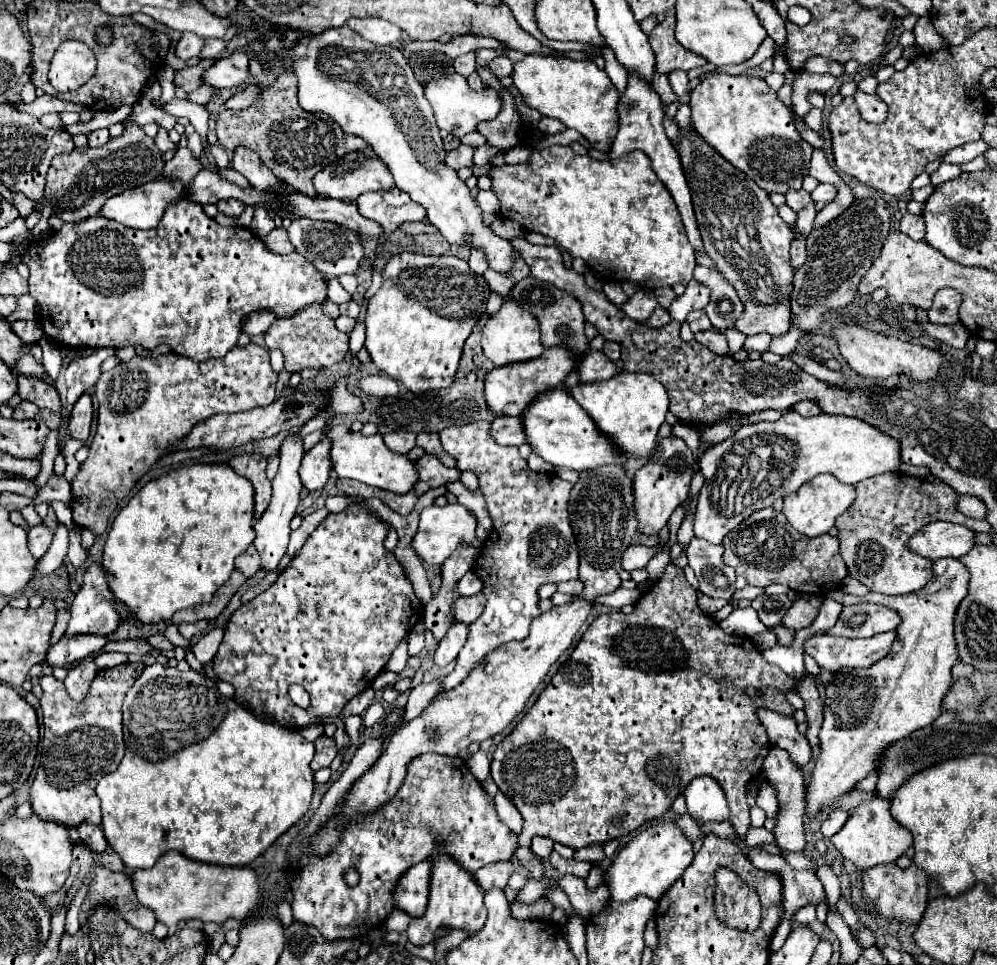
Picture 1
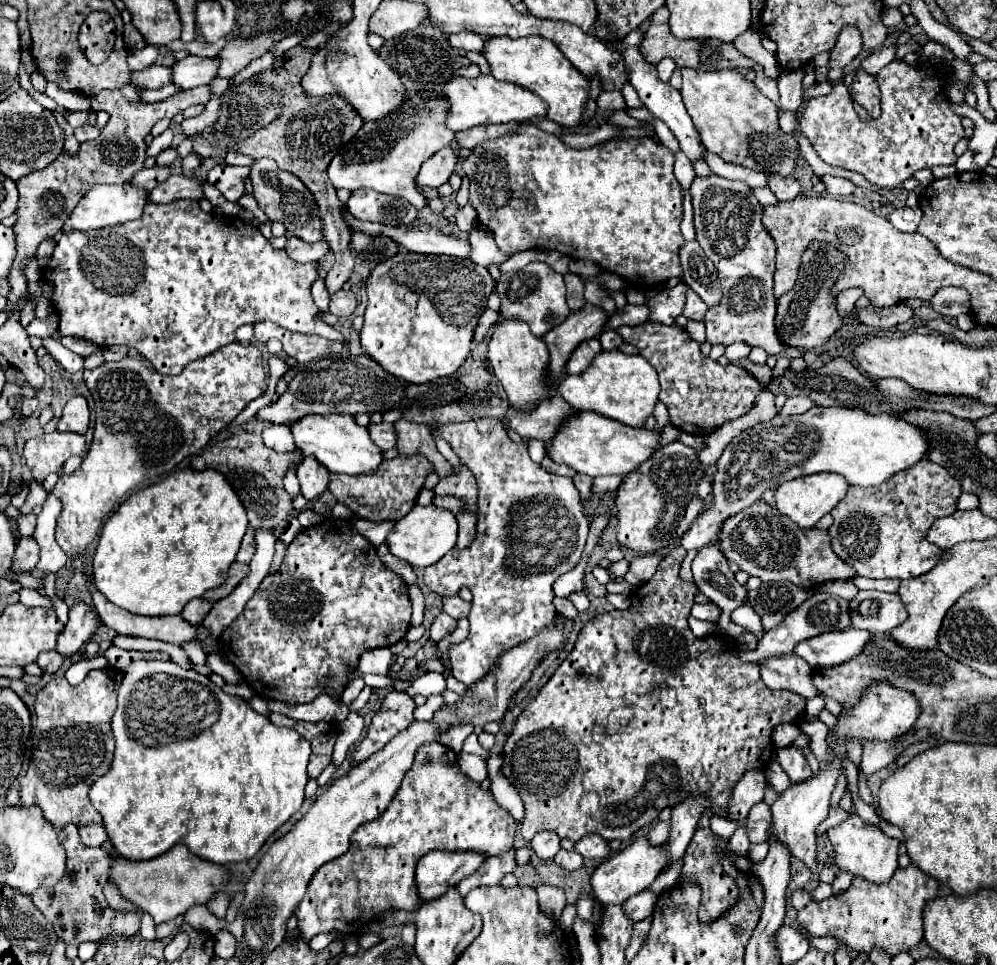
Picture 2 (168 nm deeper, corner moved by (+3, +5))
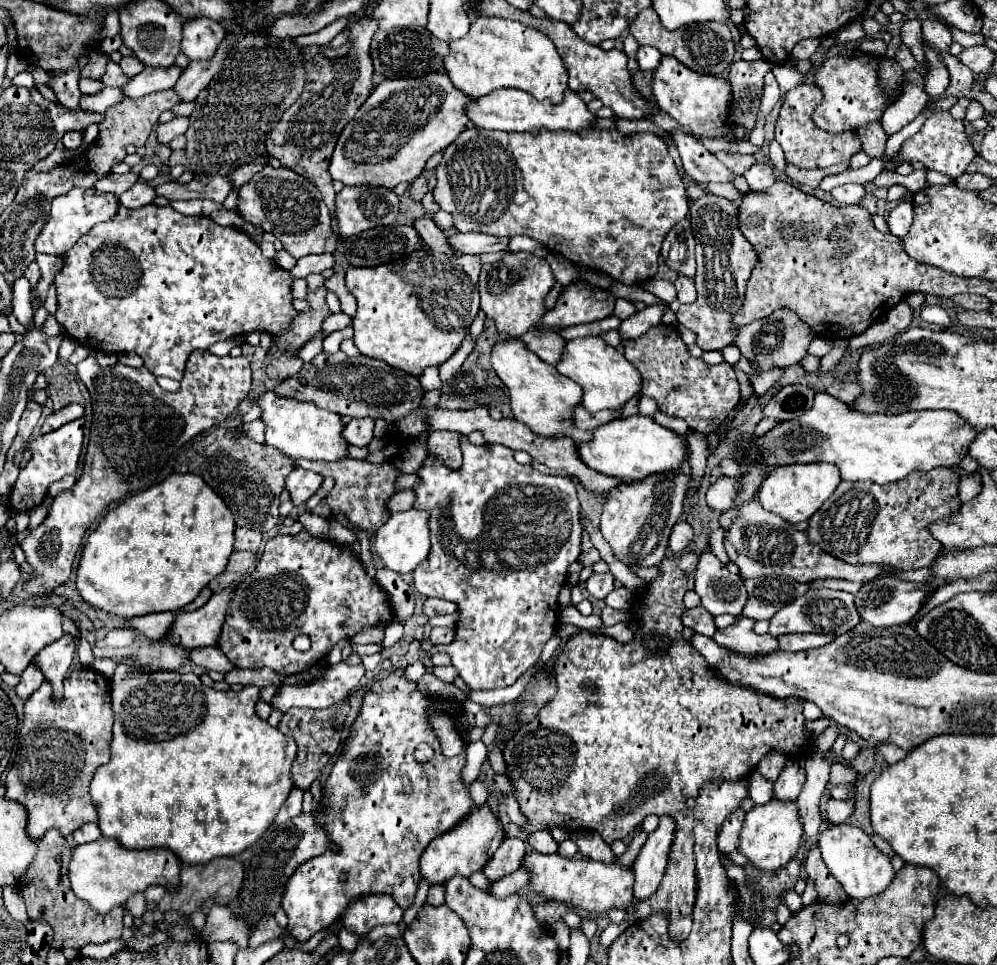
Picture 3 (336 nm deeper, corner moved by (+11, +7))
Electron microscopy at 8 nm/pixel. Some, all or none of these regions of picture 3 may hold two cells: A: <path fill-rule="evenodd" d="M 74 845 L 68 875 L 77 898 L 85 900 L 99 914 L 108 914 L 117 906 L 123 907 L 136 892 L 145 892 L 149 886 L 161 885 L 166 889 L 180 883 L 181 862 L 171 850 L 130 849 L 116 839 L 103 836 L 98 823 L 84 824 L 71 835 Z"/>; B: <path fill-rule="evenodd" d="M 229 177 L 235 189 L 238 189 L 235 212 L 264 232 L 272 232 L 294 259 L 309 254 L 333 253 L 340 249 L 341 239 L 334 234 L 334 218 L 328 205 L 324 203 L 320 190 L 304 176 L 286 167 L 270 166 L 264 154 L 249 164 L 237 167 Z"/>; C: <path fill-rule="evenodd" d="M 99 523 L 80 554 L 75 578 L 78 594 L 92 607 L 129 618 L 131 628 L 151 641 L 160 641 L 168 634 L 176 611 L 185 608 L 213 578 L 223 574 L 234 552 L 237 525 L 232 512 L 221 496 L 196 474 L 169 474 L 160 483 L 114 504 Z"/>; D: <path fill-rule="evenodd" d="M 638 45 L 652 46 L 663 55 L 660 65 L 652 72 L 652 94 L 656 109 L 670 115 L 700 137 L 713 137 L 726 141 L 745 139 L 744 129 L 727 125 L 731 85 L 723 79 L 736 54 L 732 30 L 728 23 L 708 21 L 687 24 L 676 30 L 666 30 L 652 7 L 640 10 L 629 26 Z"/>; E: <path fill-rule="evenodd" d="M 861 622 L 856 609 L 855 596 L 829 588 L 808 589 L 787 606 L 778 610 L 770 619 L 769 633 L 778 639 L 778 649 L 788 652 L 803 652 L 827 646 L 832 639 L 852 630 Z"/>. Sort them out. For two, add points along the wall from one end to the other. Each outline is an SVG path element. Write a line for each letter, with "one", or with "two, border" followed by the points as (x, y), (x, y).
A: two, border (102, 835), (91, 841), (74, 846)
B: two, border (268, 165), (265, 165), (238, 189)
C: two, border (174, 613), (170, 611), (157, 611), (129, 619)
D: two, border (662, 54), (672, 55), (699, 73), (710, 73), (720, 77)
E: two, border (834, 636), (831, 633), (800, 632), (782, 633), (777, 637)

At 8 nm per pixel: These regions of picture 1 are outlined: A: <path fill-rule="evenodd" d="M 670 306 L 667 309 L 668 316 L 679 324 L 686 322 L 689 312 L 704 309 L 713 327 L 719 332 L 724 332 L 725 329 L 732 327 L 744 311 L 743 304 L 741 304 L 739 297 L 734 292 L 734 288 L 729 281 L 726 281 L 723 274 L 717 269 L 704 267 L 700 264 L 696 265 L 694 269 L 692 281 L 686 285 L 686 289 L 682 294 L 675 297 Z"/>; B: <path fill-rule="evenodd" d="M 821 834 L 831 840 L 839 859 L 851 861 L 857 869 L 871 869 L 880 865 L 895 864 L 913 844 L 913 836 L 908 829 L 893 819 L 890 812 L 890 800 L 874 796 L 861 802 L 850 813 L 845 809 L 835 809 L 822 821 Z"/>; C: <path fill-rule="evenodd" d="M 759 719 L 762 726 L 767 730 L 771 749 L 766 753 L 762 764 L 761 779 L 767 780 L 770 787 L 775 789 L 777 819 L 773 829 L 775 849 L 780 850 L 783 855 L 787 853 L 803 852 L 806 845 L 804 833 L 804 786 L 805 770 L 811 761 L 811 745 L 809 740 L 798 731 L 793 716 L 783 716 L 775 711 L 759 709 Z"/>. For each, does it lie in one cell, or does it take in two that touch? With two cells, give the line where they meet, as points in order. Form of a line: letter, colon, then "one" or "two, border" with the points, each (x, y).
A: two, border (692, 279), (694, 278), (704, 284), (710, 290), (709, 302), (704, 307), (705, 309)
B: two, border (850, 813), (846, 821), (830, 839)
C: two, border (771, 747), (783, 749), (787, 753), (787, 757), (804, 771)

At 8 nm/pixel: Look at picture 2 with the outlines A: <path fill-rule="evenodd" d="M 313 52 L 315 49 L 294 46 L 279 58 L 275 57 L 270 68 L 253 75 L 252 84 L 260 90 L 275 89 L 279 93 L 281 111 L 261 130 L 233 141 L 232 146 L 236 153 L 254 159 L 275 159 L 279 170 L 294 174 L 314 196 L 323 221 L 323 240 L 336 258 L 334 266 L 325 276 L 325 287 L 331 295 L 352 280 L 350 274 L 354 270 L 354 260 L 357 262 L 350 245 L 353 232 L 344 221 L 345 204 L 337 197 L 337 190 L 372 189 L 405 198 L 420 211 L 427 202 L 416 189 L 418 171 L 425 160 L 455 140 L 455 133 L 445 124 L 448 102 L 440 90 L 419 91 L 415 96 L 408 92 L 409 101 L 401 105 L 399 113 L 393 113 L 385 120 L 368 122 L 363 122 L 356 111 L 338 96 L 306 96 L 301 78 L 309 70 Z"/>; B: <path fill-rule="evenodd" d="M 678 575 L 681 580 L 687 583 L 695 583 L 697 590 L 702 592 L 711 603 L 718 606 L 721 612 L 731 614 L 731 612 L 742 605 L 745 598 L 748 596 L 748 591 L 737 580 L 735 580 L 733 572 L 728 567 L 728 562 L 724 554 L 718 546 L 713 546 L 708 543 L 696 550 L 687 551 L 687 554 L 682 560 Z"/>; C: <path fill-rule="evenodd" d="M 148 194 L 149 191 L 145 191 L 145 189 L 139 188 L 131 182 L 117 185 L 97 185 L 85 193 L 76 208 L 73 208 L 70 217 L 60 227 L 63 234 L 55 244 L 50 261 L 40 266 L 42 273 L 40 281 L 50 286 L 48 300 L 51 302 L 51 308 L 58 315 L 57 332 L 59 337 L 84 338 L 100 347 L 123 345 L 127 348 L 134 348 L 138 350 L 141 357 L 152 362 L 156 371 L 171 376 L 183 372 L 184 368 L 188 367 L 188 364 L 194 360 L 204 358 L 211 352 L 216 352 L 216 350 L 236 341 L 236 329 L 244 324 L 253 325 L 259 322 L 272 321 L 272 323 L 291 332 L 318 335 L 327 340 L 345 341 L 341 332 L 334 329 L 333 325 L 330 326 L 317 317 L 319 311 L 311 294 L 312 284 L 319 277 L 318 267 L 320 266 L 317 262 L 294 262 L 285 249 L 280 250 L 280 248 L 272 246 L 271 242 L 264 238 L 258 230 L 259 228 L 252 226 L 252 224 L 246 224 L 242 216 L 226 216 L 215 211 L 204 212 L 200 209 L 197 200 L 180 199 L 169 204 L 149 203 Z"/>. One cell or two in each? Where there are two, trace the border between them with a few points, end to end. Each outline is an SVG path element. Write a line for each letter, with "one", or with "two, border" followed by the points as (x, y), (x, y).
A: two, border (363, 122), (359, 130), (331, 158), (327, 165), (326, 175), (337, 189)
B: two, border (697, 548), (690, 564), (690, 571), (695, 582)
C: two, border (149, 203), (143, 208), (142, 215), (137, 219), (90, 230), (69, 230), (63, 232)

